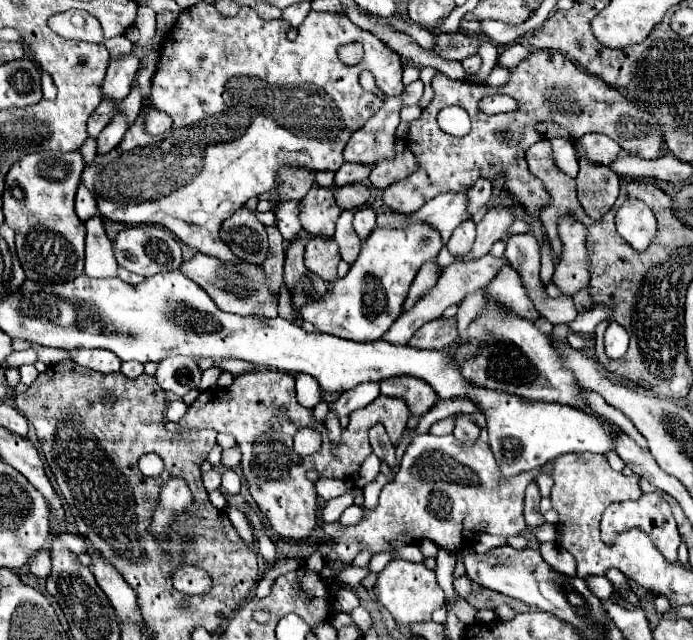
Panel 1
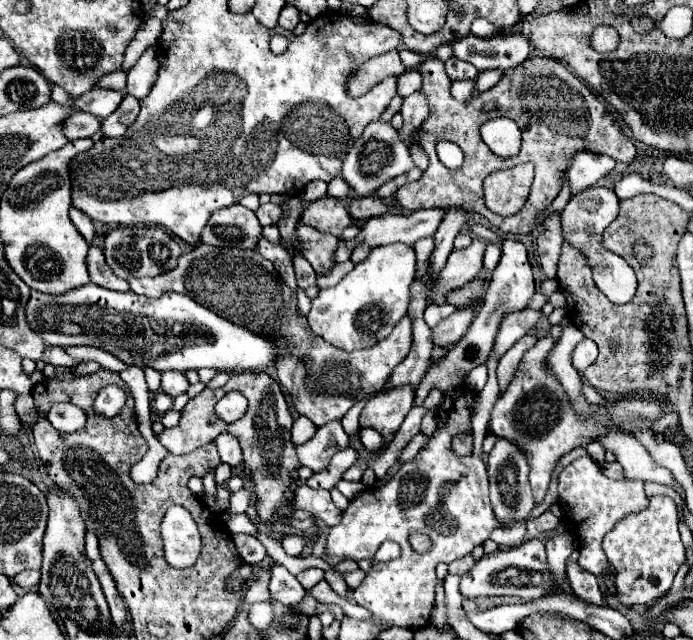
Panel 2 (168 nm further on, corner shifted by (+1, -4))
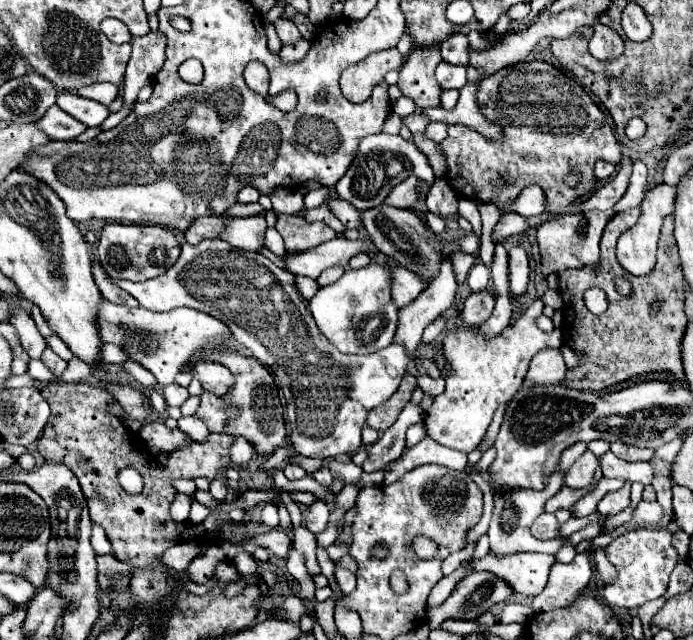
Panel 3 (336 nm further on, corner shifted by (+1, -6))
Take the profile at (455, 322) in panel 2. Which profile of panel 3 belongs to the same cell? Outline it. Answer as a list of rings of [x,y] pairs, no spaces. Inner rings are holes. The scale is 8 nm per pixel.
[[[488,290],[482,292],[474,292],[466,298],[466,306],[460,312],[460,320],[464,326],[480,326],[484,320],[490,318],[494,310],[494,294],[490,294]]]

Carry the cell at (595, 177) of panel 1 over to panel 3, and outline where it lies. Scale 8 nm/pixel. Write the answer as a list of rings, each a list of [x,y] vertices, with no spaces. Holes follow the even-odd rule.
[[[588,210],[584,214],[568,214],[568,216],[552,216],[544,224],[538,226],[538,248],[540,248],[540,264],[542,274],[548,276],[552,272],[560,272],[566,268],[582,268],[582,266],[598,266],[600,258],[600,238],[614,216],[612,210]]]

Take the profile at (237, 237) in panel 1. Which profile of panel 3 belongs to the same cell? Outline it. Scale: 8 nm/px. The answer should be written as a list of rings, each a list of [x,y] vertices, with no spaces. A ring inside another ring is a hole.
[[[222,216],[196,218],[196,222],[192,222],[192,226],[184,232],[184,238],[188,244],[198,244],[204,238],[216,238],[228,222],[230,218],[222,218]]]

